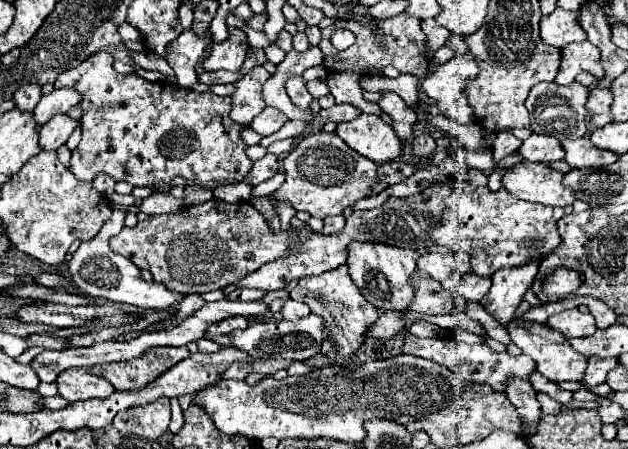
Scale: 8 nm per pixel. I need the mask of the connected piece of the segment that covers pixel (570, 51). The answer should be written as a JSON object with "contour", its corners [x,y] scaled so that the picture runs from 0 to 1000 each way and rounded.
{"contour":[[[924,94],[924,98],[901,98],[895,107],[895,143],[892,160],[882,183],[889,187],[908,187],[924,156],[936,156],[946,165],[949,178],[959,174],[959,151],[952,147],[955,111],[943,94]]]}

